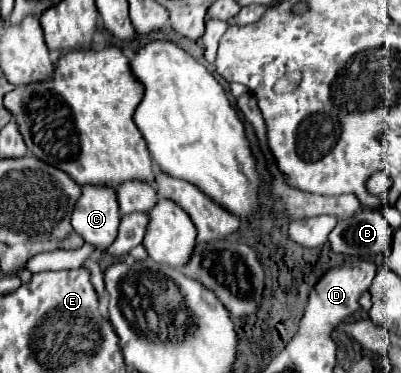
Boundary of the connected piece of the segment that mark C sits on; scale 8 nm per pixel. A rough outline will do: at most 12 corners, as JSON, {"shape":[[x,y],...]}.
{"shape":[[115,190],[83,194],[73,230],[97,252],[117,238],[121,214]]}

